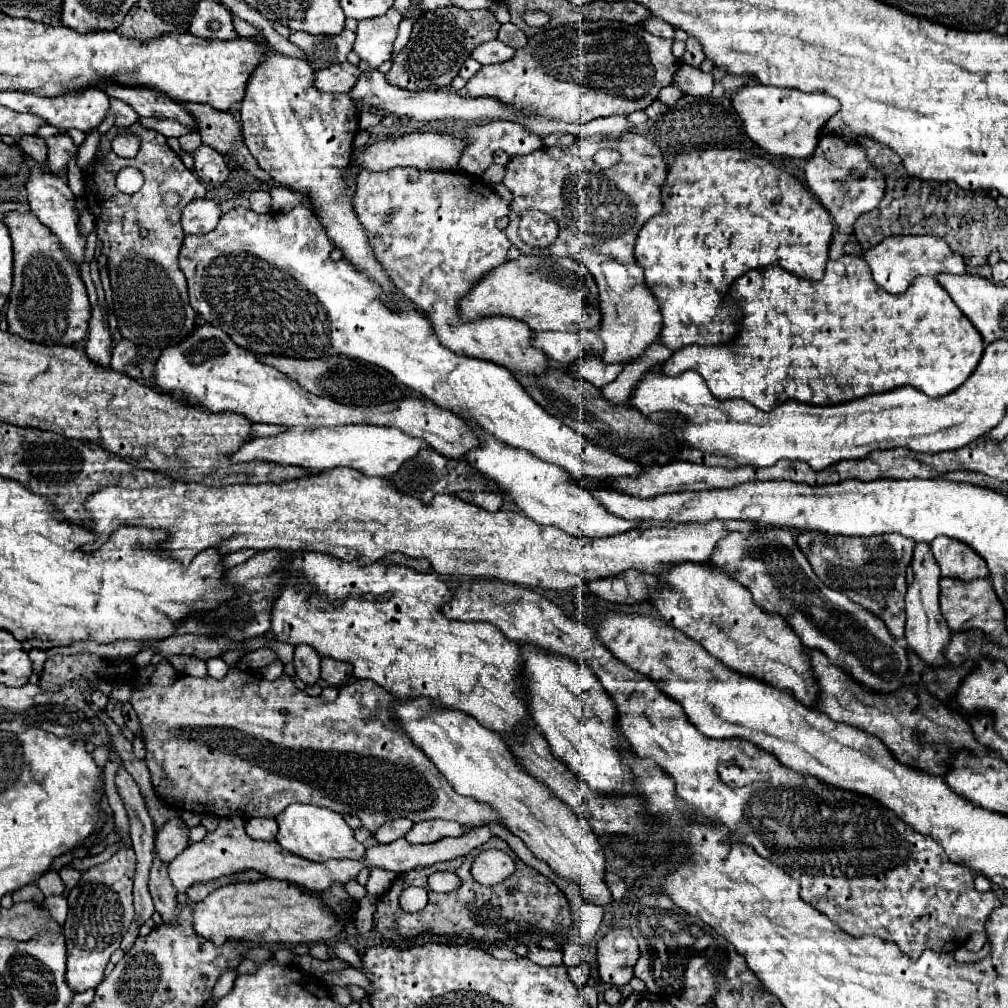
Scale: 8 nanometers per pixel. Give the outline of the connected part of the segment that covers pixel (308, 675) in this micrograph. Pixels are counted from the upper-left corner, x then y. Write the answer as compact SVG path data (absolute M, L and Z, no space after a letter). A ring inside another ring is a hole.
M296 645L294 667L304 683L316 683L320 677L320 655L310 645Z

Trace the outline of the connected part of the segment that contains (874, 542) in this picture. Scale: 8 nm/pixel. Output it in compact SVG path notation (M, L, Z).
M806 531L796 539L796 543L810 561L814 573L830 589L844 593L850 601L882 617L892 637L904 639L906 569L912 561L912 551L916 545L912 539L906 539L902 535L872 535L868 539L830 537L818 531Z

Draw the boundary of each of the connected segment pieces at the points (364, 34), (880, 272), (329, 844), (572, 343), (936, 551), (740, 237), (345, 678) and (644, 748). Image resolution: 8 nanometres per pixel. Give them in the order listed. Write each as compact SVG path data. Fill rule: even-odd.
M390 9L382 17L358 21L354 43L354 51L358 53L358 57L370 67L380 67L384 61L388 61L400 21L402 15L396 9Z
M894 235L890 239L884 239L876 247L864 251L862 259L870 265L872 279L876 281L876 285L888 293L904 293L908 285L914 281L914 277L918 275L936 277L938 273L966 273L962 255L950 251L950 247L942 239L932 237L932 235L924 235L924 237Z
M290 805L278 817L278 837L276 841L288 849L310 861L328 861L328 859L362 859L364 845L354 839L352 827L344 821L344 817L336 811L314 807L314 805Z
M582 329L582 331L532 331L532 345L536 349L542 349L546 353L546 357L550 357L554 361L560 361L560 363L572 363L572 361L576 361L576 359L580 359L584 355L592 355L592 353L602 355L602 351L604 351L602 339L598 337L598 333L594 337L594 331L590 331L590 329Z
M938 537L930 543L930 551L932 551L936 563L940 565L942 577L970 581L970 579L990 575L986 561L972 547L968 547L962 541Z
M712 147L706 151L692 151L692 153L682 153L676 157L676 161L670 165L668 169L668 179L662 187L662 203L664 209L654 215L638 233L636 239L636 249L634 255L638 259L638 263L644 267L644 277L646 277L646 285L650 287L650 291L656 295L656 301L660 305L660 313L664 317L662 321L662 329L658 333L658 341L662 345L666 345L672 351L678 351L680 347L686 345L722 345L722 343L732 343L732 339L736 339L738 335L738 327L742 321L742 309L738 305L728 305L728 291L732 287L732 281L736 281L736 277L758 269L762 265L780 265L782 269L786 269L788 273L794 273L796 277L806 277L806 279L820 279L824 275L824 267L828 261L828 251L830 251L830 239L834 233L832 227L832 219L830 213L822 207L822 203L818 203L818 199L790 173L776 169L770 161L762 159L762 157L748 155L740 149L718 148Z
M322 657L322 679L334 687L344 687L352 679L352 665L346 661Z
M498 579L462 581L460 587L454 589L452 601L442 605L442 613L448 619L458 621L488 621L510 641L532 643L552 653L588 663L614 699L620 713L620 731L632 743L634 753L638 757L652 759L668 777L674 779L676 795L700 811L708 821L724 825L734 841L750 845L758 855L778 863L778 867L782 867L790 877L798 879L802 885L800 897L838 923L848 935L876 935L880 939L894 941L912 961L916 961L924 949L954 953L972 933L986 931L990 913L1002 905L994 891L982 893L974 889L974 875L968 867L948 861L944 849L932 841L932 837L916 833L894 811L886 809L878 801L830 787L812 777L796 775L796 771L786 769L776 757L748 741L712 739L702 735L688 721L680 703L660 693L654 685L636 683L638 673L620 663L594 637L592 629L580 627L578 621L566 617L564 611L544 595L520 585L500 583Z

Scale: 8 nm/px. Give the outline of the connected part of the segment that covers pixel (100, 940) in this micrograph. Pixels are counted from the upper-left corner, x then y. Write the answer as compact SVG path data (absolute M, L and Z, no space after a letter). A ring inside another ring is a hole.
M120 847L106 863L94 865L82 873L80 883L68 895L68 919L62 927L68 949L68 967L66 981L80 993L90 987L96 987L102 977L110 955L120 947L122 935L128 931L134 919L132 907L132 881L134 881L136 855L132 847ZM104 907L104 921L102 921Z

